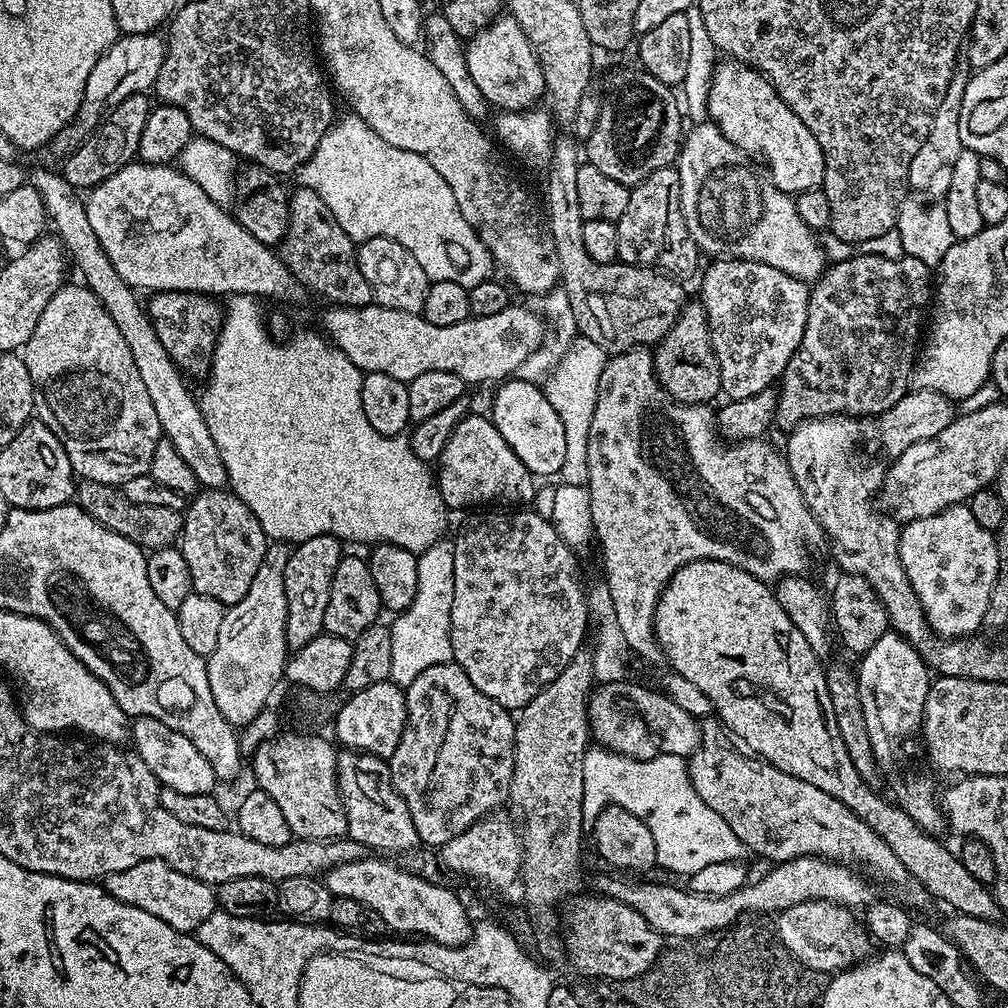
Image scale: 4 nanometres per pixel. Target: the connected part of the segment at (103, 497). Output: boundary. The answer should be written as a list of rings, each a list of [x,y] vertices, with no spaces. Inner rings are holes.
[[[81,479],[75,485],[74,500],[82,510],[86,510],[86,514],[90,514],[90,518],[122,534],[122,538],[130,538],[130,542],[145,550],[175,545],[184,530],[184,517],[180,512],[170,510],[170,506],[138,506],[138,502],[126,498],[123,487],[115,484]]]

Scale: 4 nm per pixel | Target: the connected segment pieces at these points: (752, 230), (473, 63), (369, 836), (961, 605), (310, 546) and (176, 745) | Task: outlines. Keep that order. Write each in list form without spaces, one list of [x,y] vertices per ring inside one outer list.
[[[700,122],[692,129],[687,129],[686,135],[683,137],[680,145],[680,155],[678,157],[678,171],[680,174],[680,205],[682,206],[682,218],[686,218],[686,230],[690,230],[690,238],[694,238],[697,248],[708,258],[727,258],[730,260],[753,260],[754,262],[762,262],[766,266],[774,266],[778,270],[782,270],[786,274],[790,274],[794,278],[805,282],[815,282],[824,274],[826,267],[826,257],[824,250],[821,248],[821,241],[818,239],[817,233],[806,226],[806,222],[802,222],[802,218],[796,209],[795,199],[789,193],[778,190],[778,186],[773,184],[767,175],[758,173],[752,169],[753,161],[748,153],[744,152],[738,146],[734,146],[732,142],[718,130],[718,126],[711,122]]]
[[[508,14],[501,15],[484,31],[471,37],[467,41],[464,54],[470,77],[474,78],[475,85],[489,104],[497,109],[506,112],[527,110],[545,93],[543,75],[534,50],[518,22]]]
[[[355,750],[341,751],[336,758],[336,781],[344,812],[348,815],[347,839],[357,840],[368,850],[377,848],[376,852],[380,854],[392,852],[395,848],[412,850],[420,844],[410,810],[406,810],[406,802],[392,785],[388,761]]]
[[[967,503],[955,504],[930,518],[909,520],[900,530],[900,557],[902,570],[918,594],[924,616],[933,632],[941,638],[968,638],[981,631],[986,605],[990,603],[990,590],[994,590],[994,578],[998,578],[998,550],[996,537],[978,526]]]
[[[334,534],[299,541],[289,551],[286,562],[286,642],[295,650],[314,642],[324,632],[326,602],[330,602],[330,582],[342,555],[342,542]]]
[[[149,716],[135,717],[130,724],[130,744],[142,762],[150,766],[163,787],[178,790],[178,794],[209,794],[213,791],[212,787],[217,787],[214,766],[206,762],[205,756],[198,751],[198,746],[194,746],[190,738],[178,734],[178,730],[166,726],[160,720]]]

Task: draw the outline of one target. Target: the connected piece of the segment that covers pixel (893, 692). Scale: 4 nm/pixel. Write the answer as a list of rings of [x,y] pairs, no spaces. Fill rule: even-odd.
[[[891,630],[878,638],[870,650],[863,652],[859,660],[860,668],[855,669],[858,698],[862,702],[862,718],[866,718],[866,734],[870,734],[870,746],[881,765],[896,764],[900,760],[904,743],[915,732],[917,735],[924,723],[930,669],[919,650]]]

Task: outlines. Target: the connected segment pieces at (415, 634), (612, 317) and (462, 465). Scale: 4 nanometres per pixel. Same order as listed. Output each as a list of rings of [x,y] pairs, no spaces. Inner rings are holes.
[[[442,538],[434,546],[423,549],[418,556],[418,594],[404,612],[391,621],[392,656],[391,680],[401,686],[414,682],[422,670],[430,666],[447,664],[452,660],[450,642],[450,606],[454,602],[454,550],[453,541]]]
[[[552,196],[551,202],[546,204],[546,214],[546,231],[552,237],[560,267],[560,284],[569,298],[577,333],[581,337],[584,335],[588,344],[602,346],[612,354],[627,352],[629,348],[659,344],[685,306],[686,297],[680,289],[681,281],[655,268],[645,268],[643,264],[594,262],[594,258],[586,254],[586,246],[582,246],[582,226],[585,220],[576,220],[576,212],[572,212],[572,208],[556,208],[556,196]]]
[[[469,414],[457,422],[440,454],[439,466],[438,490],[442,494],[445,505],[452,510],[455,508],[476,510],[481,506],[520,506],[523,505],[520,504],[523,500],[531,501],[536,495],[538,484],[532,471],[526,466],[522,466],[518,454],[514,454],[514,450],[510,450],[510,446],[506,446],[506,438],[502,438],[502,434],[498,434],[498,430],[487,415]]]

